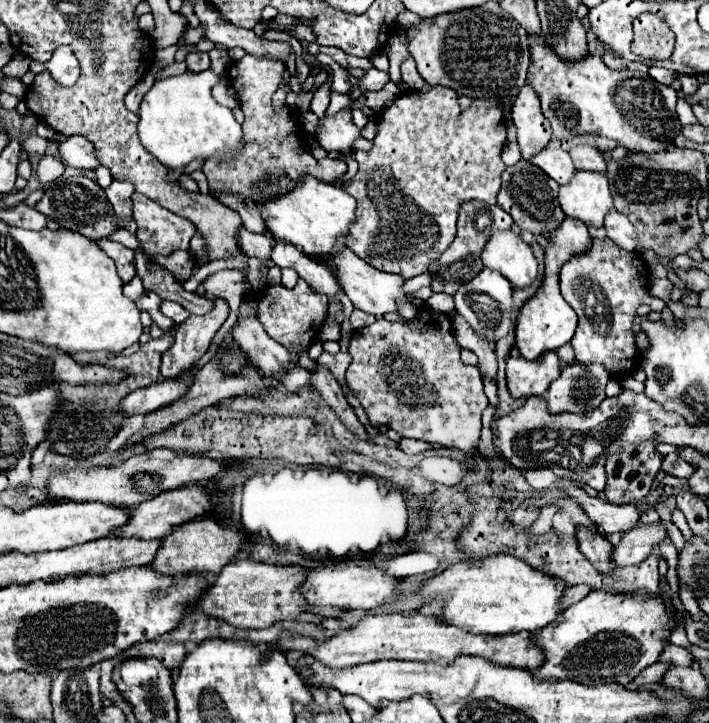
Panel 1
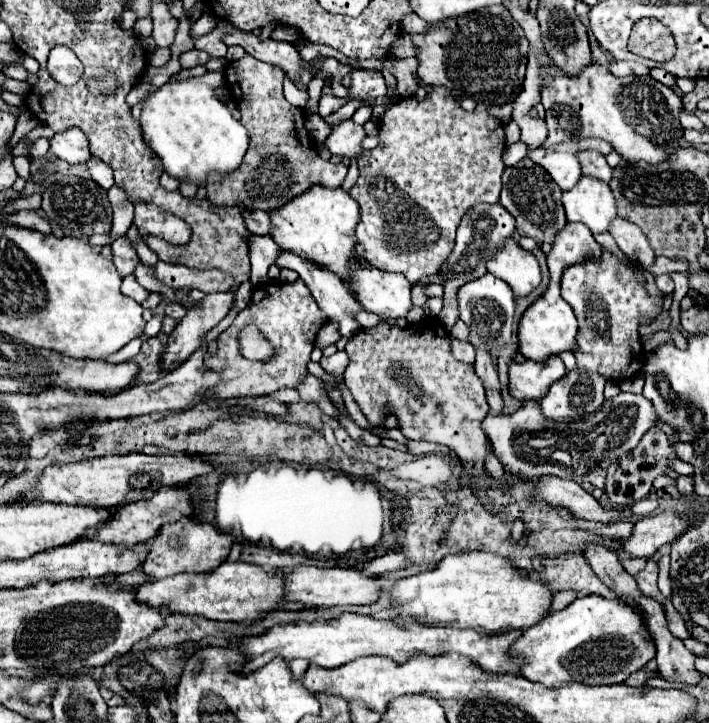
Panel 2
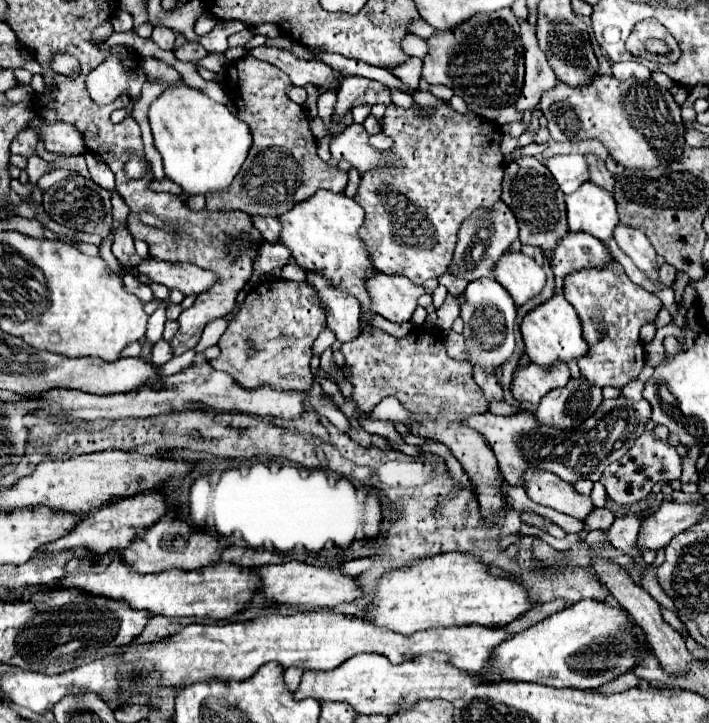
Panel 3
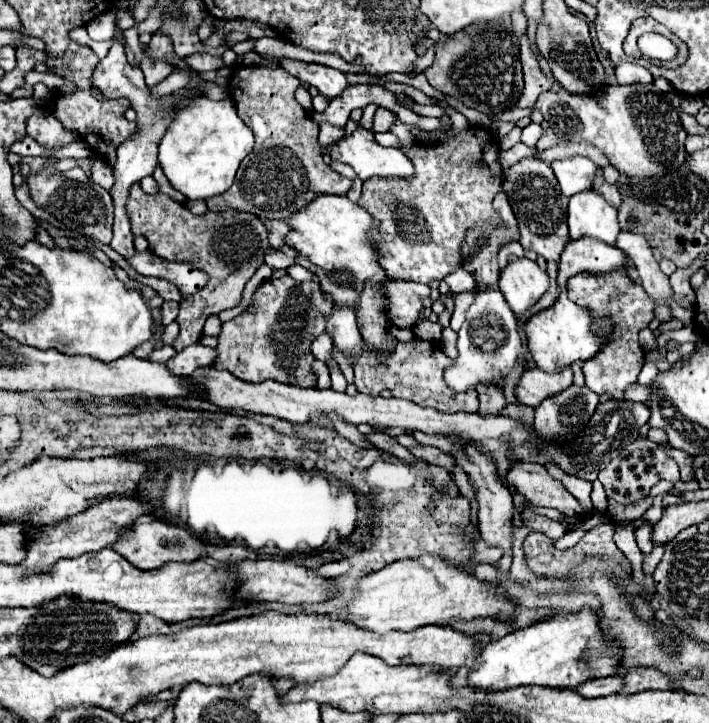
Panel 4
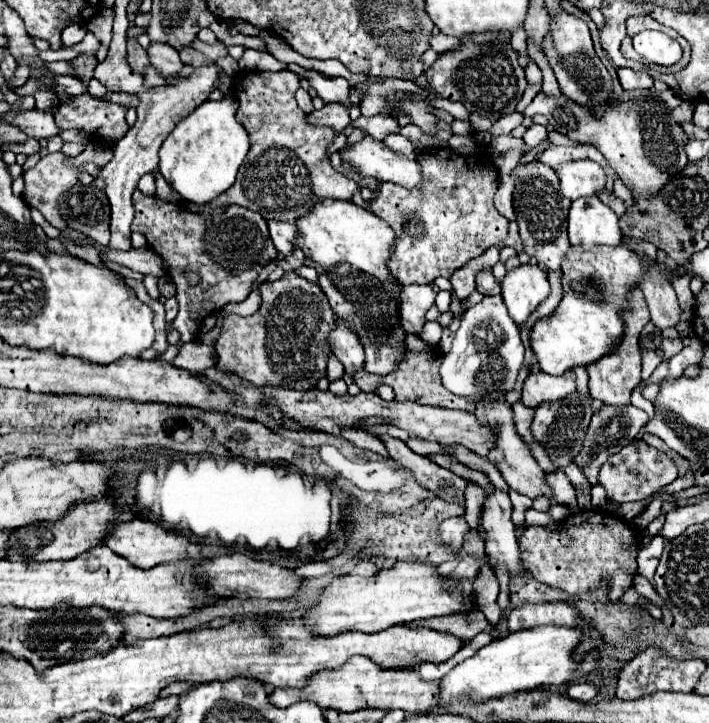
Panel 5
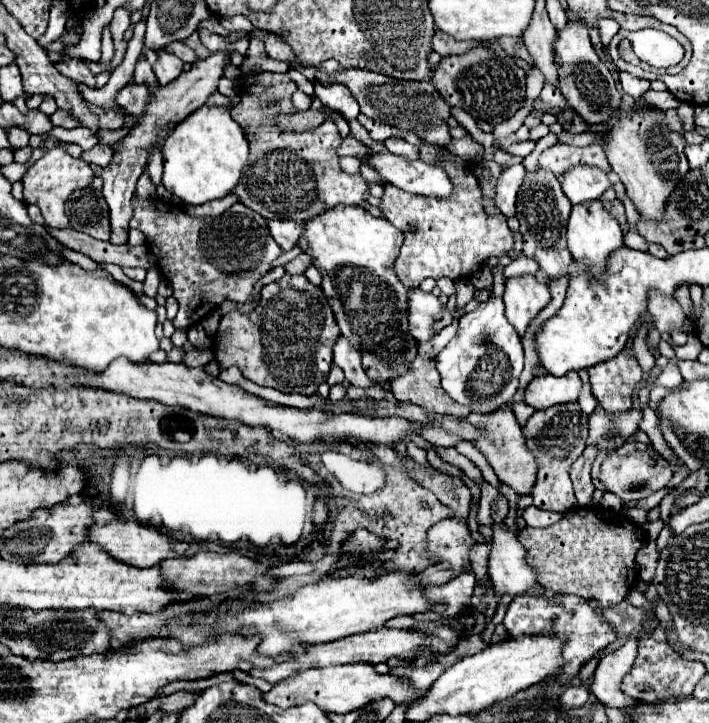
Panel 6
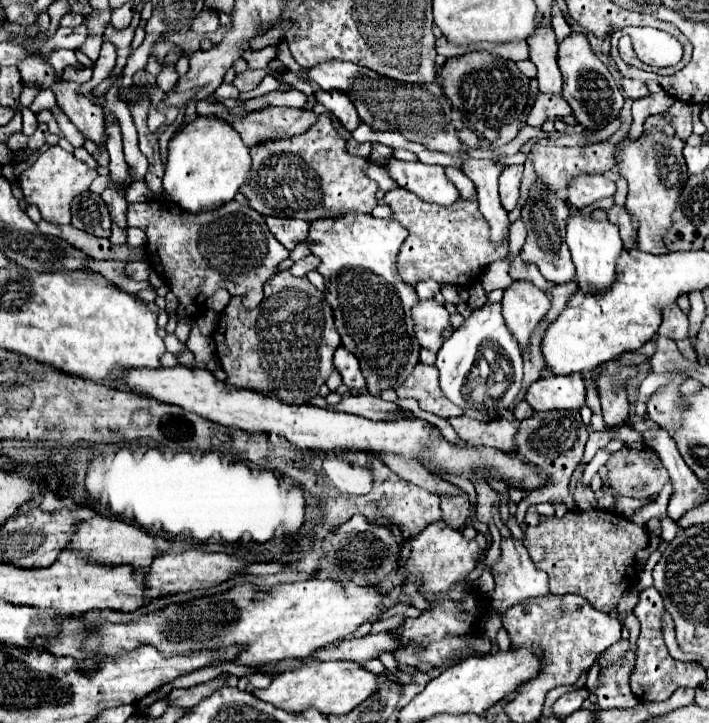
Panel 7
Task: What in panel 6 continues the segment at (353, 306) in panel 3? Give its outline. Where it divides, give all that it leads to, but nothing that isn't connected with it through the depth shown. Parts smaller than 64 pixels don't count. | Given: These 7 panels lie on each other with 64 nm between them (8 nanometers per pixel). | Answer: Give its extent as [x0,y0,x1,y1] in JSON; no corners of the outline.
[332,334,372,388]

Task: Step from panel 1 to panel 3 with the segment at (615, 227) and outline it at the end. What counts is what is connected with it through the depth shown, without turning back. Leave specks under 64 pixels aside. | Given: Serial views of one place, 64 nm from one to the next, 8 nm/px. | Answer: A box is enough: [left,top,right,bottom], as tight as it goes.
[614,224,664,290]

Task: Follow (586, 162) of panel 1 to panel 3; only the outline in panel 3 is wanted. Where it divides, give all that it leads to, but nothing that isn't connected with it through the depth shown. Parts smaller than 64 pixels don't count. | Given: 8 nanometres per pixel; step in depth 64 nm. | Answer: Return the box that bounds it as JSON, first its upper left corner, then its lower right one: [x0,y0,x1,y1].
[586,156,614,192]

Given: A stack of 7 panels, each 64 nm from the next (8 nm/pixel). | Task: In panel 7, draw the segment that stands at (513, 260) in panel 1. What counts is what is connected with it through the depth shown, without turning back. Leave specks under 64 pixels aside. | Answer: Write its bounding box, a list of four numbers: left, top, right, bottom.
[502,280,550,348]

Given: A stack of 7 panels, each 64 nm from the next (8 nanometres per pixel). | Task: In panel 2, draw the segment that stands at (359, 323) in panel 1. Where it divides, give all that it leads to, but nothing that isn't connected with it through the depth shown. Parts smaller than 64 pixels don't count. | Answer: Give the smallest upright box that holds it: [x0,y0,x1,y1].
[356,310,382,328]

